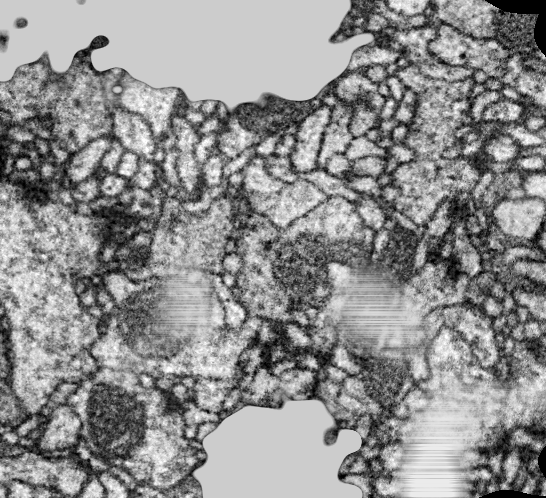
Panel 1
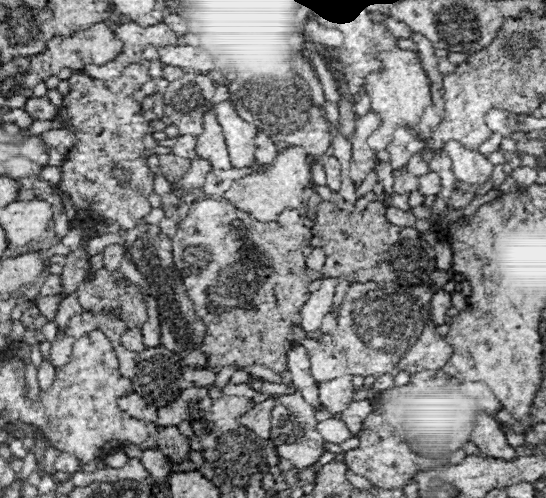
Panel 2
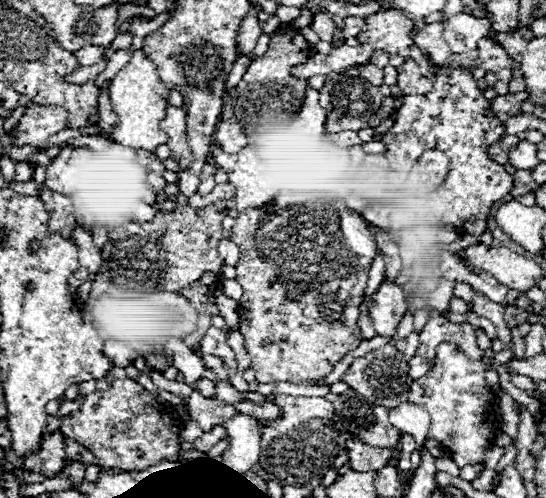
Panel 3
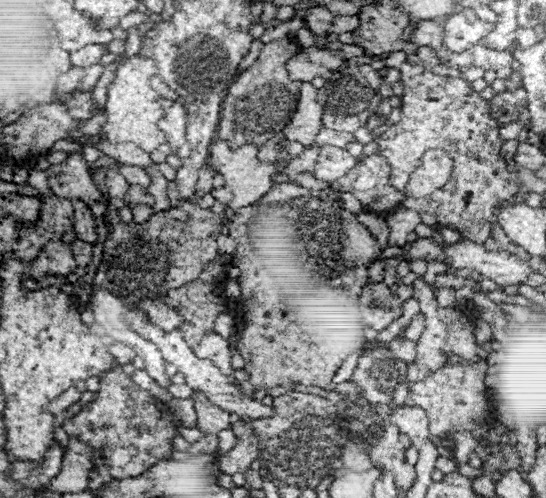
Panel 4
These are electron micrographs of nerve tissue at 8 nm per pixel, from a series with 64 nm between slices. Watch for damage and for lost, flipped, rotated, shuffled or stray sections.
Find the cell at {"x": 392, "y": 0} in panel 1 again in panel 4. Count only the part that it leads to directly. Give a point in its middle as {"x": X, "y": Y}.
{"x": 420, "y": 0}

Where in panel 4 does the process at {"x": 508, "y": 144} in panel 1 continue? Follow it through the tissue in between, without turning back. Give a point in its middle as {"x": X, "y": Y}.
{"x": 529, "y": 157}

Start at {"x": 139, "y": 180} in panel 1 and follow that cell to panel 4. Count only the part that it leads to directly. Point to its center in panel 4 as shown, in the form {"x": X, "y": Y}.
{"x": 136, "y": 196}

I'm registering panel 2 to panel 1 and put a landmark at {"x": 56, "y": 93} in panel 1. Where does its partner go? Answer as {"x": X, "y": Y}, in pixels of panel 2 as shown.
{"x": 489, "y": 93}

